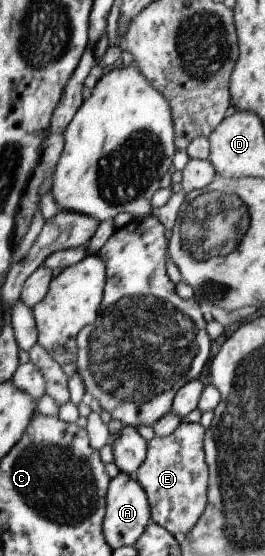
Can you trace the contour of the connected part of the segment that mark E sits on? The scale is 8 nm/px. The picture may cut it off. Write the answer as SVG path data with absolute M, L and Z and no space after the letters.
M183 420L170 435L155 435L148 441L144 463L138 473L134 473L148 496L151 521L177 538L185 536L198 523L207 504L209 469L203 449L205 433L206 429L200 423Z

